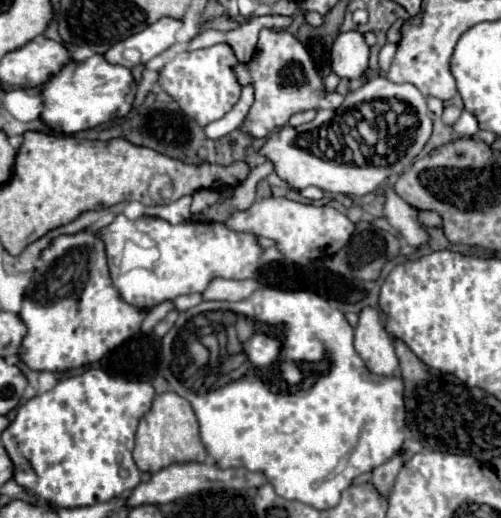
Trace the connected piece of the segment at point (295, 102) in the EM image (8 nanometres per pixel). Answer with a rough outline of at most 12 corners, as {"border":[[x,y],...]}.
{"border":[[262,28],[232,70],[254,88],[240,126],[266,138],[298,112],[338,108],[288,30]]}

